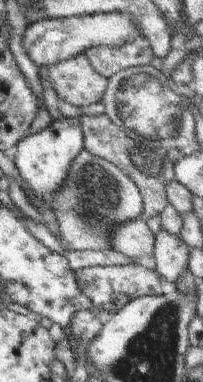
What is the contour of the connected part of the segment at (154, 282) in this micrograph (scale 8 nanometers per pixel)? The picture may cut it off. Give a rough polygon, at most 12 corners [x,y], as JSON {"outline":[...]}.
{"outline":[[140,265],[74,270],[94,312],[114,314],[136,298],[163,295]]}

